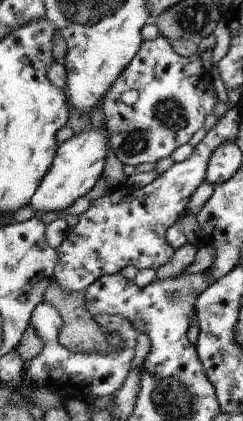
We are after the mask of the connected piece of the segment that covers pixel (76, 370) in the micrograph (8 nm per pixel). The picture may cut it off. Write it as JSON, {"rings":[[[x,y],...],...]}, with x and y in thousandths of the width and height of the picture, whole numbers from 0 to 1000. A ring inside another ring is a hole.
{"rings":[[[181,717],[144,734],[132,746],[128,767],[144,791],[160,805],[177,808],[177,829],[160,838],[160,848],[128,853],[128,862],[111,872],[95,869],[95,910],[91,919],[128,924],[136,936],[160,919],[193,924],[193,929],[239,929],[247,938],[292,948],[325,948],[362,957],[383,952],[391,943],[453,943],[473,938],[498,924],[506,907],[523,900],[535,884],[547,848],[556,848],[556,824],[564,798],[576,793],[539,762],[490,753],[490,748],[395,748],[399,767],[453,791],[457,798],[486,798],[502,824],[490,822],[461,836],[440,836],[420,848],[416,838],[305,838],[243,815],[243,786],[259,777],[259,758],[218,724]]]}

